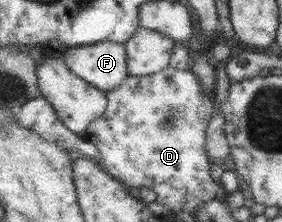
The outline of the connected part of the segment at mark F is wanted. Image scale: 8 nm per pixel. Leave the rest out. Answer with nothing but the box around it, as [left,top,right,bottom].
[64,41,131,92]

